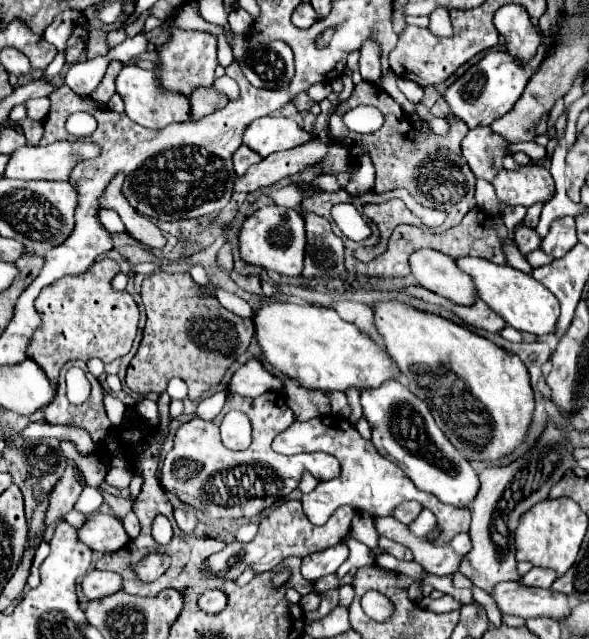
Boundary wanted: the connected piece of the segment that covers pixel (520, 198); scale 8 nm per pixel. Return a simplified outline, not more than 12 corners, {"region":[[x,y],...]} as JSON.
{"region":[[547,168],[501,170],[493,182],[507,206],[547,204],[555,182]]}

